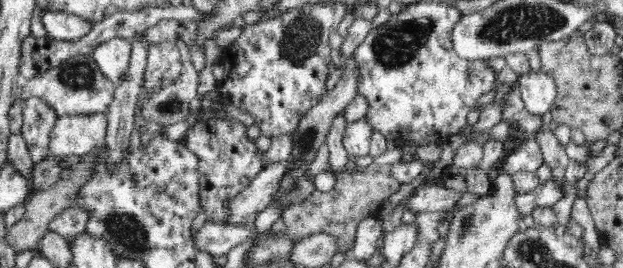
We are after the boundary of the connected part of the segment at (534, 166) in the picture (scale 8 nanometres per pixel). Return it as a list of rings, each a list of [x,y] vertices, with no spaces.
[[[529,138],[509,155],[506,155],[502,162],[502,168],[495,171],[504,172],[507,175],[516,174],[518,171],[536,172],[543,163],[543,155],[541,154],[539,144],[534,138]]]

